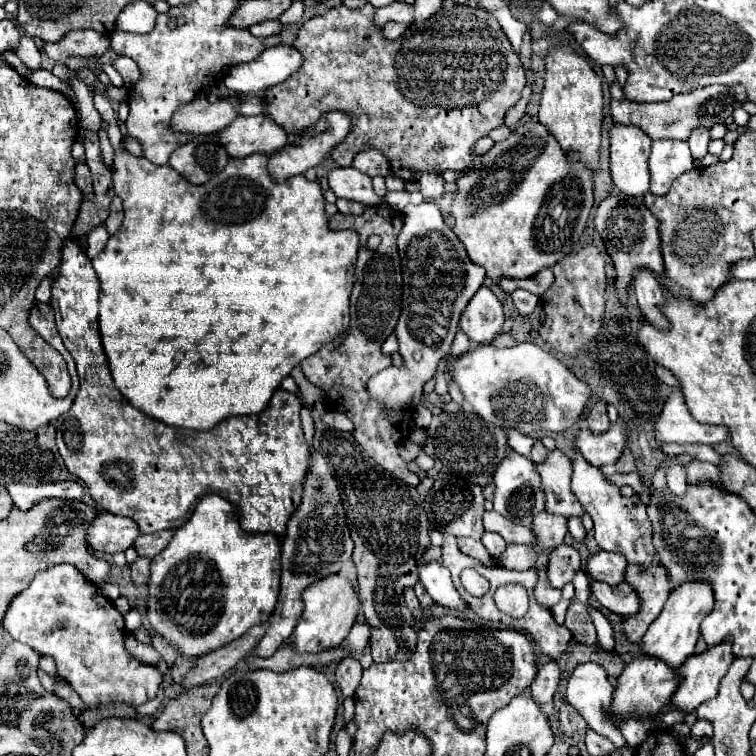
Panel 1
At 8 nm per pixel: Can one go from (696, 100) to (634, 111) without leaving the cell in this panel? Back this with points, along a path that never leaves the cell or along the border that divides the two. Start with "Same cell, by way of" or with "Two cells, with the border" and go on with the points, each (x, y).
Same cell, by way of (665, 111)

